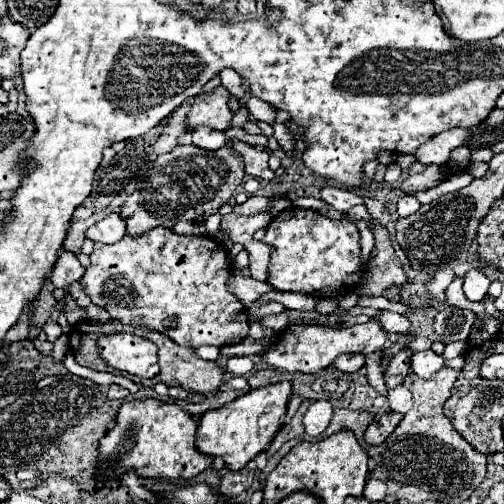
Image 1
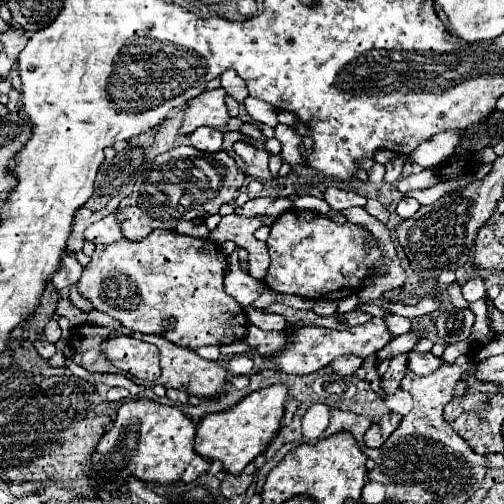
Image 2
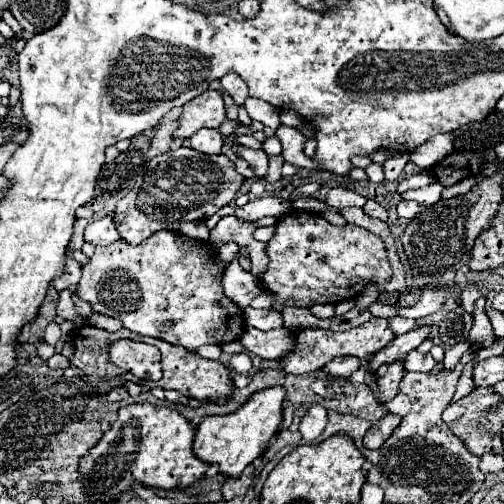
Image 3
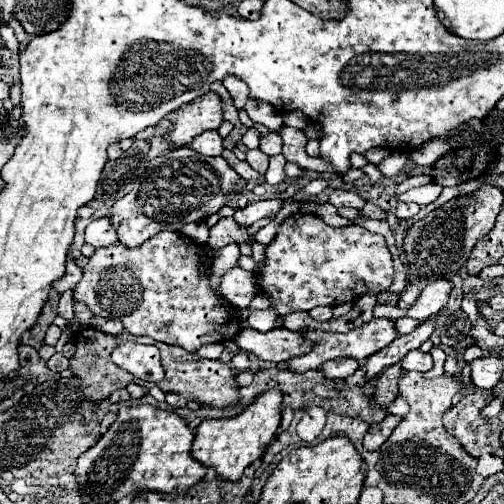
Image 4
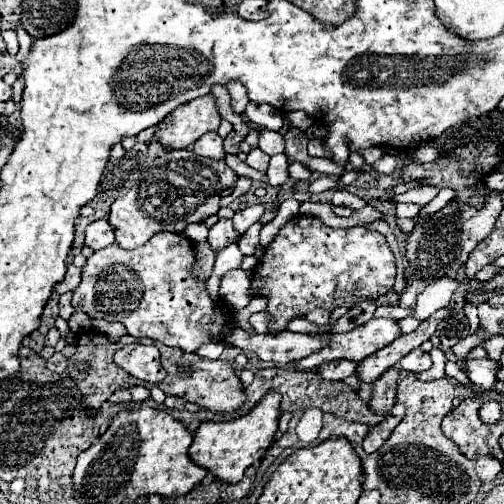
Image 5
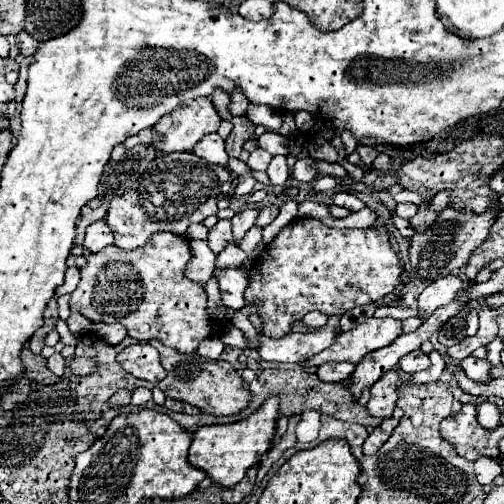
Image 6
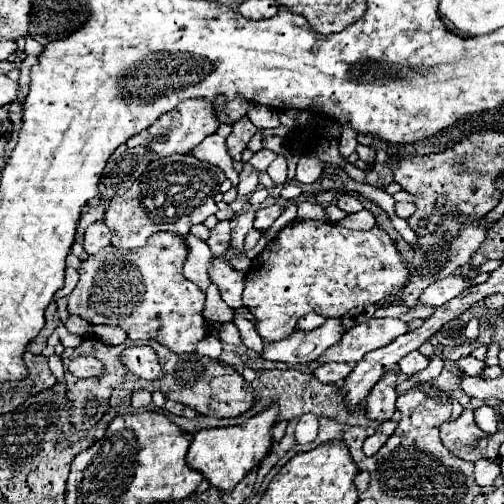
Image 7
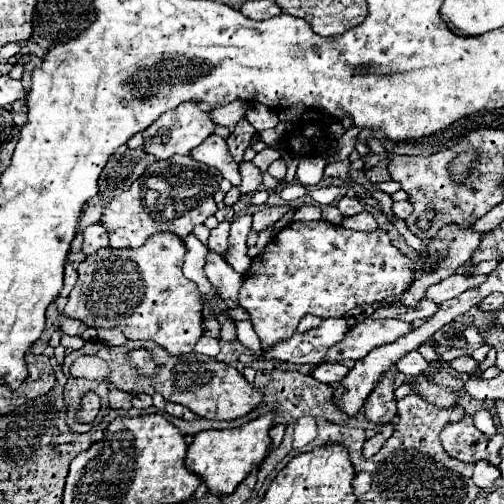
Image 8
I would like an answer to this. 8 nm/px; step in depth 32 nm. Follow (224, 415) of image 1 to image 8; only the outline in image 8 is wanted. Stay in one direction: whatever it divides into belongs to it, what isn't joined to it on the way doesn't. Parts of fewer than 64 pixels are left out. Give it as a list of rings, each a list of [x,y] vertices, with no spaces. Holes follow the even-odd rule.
[[[266,414],[258,420],[252,420],[240,428],[230,430],[206,430],[194,436],[192,444],[188,446],[184,466],[202,478],[202,482],[208,486],[210,494],[216,496],[228,496],[232,494],[238,484],[268,456],[270,452],[270,428],[274,422],[274,414]]]

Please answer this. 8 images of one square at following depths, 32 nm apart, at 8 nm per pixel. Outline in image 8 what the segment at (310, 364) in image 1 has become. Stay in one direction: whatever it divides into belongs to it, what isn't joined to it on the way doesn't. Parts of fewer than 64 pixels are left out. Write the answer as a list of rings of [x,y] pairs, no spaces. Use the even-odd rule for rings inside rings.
[[[366,318],[362,324],[350,328],[344,340],[340,340],[328,350],[324,360],[326,362],[344,362],[344,360],[356,362],[364,358],[372,348],[390,344],[392,340],[408,334],[410,330],[412,330],[410,322]]]

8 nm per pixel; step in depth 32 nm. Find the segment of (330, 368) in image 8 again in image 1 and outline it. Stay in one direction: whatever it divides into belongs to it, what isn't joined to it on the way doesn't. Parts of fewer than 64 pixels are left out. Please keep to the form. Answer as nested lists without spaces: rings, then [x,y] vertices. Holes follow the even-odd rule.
[[[344,354],[344,356],[338,356],[332,366],[340,372],[352,374],[352,372],[358,372],[364,366],[364,356],[362,354]]]

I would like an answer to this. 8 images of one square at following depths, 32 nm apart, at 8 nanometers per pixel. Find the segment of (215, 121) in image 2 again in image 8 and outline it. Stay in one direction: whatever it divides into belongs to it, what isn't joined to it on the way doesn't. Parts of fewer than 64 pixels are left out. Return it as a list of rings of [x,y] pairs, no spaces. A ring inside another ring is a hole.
[[[182,102],[178,108],[164,112],[164,116],[160,116],[156,124],[152,124],[152,128],[144,130],[142,150],[146,154],[152,154],[156,160],[168,160],[174,154],[190,154],[204,138],[212,134],[214,128],[216,124],[212,124],[212,120],[208,118],[208,112],[202,112],[198,104]]]

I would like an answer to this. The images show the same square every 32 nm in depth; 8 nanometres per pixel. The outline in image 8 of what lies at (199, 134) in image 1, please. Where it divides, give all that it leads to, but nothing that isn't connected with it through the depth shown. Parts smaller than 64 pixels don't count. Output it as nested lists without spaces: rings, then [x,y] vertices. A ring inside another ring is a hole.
[[[208,136],[200,146],[196,146],[192,150],[192,158],[196,162],[202,162],[210,168],[216,168],[226,180],[232,182],[232,186],[240,186],[240,172],[238,172],[238,164],[234,162],[232,154],[228,152],[226,140],[220,136]]]

